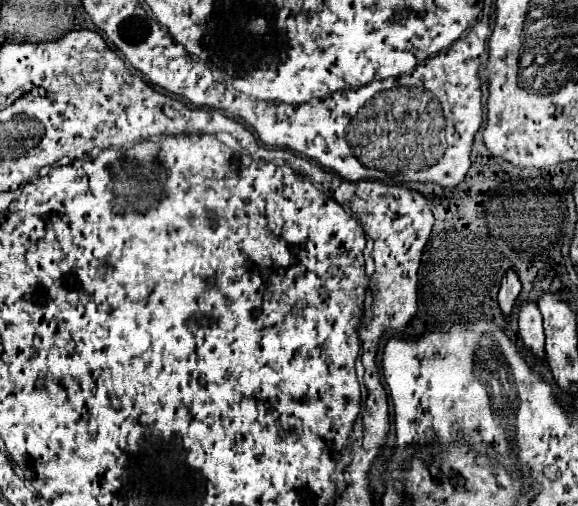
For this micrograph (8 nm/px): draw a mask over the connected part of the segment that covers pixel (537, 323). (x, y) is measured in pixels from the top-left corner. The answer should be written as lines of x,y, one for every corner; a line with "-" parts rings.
524,304
520,308
520,336
524,340
524,346
538,358
546,358
544,352
544,328
542,328
542,316
538,306

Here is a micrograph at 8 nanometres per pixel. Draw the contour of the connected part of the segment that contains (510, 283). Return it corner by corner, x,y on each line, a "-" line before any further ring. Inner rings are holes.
508,270
506,276
502,278
502,284
500,284
500,292
498,292
498,304
500,304
500,310
510,316
512,314
512,308
516,304
516,298
520,294
520,280
518,276

